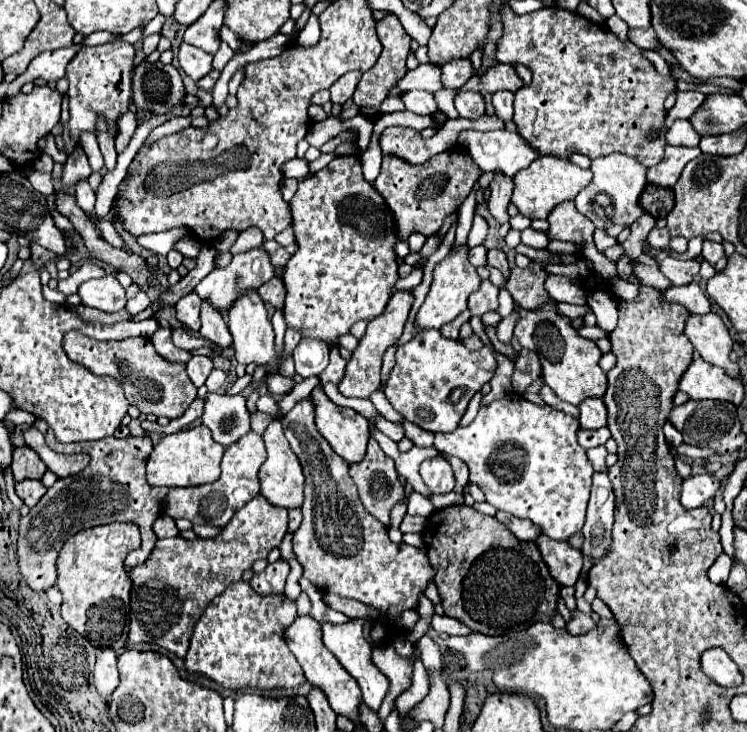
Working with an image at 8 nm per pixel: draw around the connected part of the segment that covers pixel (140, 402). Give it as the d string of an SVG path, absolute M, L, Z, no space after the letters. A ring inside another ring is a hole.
M69 331L63 337L63 349L71 361L85 365L93 375L109 375L115 377L123 389L125 397L131 405L141 409L143 415L163 415L167 419L181 417L187 407L197 397L197 387L189 381L183 363L171 363L157 355L153 343L147 337L131 337L125 341L95 341L85 337L83 333Z

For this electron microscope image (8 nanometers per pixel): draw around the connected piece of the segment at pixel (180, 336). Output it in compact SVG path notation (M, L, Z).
M181 327L181 329L173 329L173 333L171 333L171 341L173 341L173 345L175 345L175 347L187 349L187 351L201 349L201 347L203 347L203 343L207 343L205 339L199 339L197 335L187 333L183 327Z

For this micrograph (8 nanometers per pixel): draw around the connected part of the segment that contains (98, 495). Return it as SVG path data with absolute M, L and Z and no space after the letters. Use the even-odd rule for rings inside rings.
M36 419L34 426L40 431L48 431L45 441L51 449L63 454L87 453L91 457L91 463L85 471L73 477L59 479L53 487L47 489L41 501L35 507L31 507L29 515L21 517L17 559L27 585L35 591L47 591L49 587L53 587L57 581L55 561L65 541L79 531L115 521L135 523L141 529L141 547L129 551L129 557L125 557L125 567L145 563L157 541L153 533L153 521L161 515L165 495L169 493L167 487L151 487L145 479L145 463L153 449L151 439L147 435L125 439L105 437L99 441L63 444L55 441L52 429L42 419Z

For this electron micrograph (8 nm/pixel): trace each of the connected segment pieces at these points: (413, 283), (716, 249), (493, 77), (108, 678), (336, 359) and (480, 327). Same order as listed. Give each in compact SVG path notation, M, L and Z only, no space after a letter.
M413 269L409 277L405 277L405 279L399 279L399 281L395 283L393 291L403 291L403 289L415 289L415 287L417 287L417 285L421 283L421 279L423 279L423 273L419 273L419 269Z
M705 241L703 243L703 259L707 263L711 263L715 267L715 271L723 271L727 265L727 255L721 247L721 243L713 243L713 241Z
M499 63L499 65L495 65L495 67L491 67L481 79L479 77L471 77L471 81L467 81L465 85L463 85L463 89L456 90L456 93L460 91L489 91L489 93L495 93L495 91L519 91L523 87L523 81L519 79L519 75L515 73L515 69L511 67L511 65L507 65L507 63Z
M101 649L95 663L95 687L101 699L107 699L113 689L119 685L119 671L117 671L117 655L113 649Z
M331 349L331 351L335 351L335 353L331 353L329 357L331 357L331 361L329 361L329 365L327 365L327 369L321 373L321 383L327 383L327 381L331 381L331 383L339 383L341 381L341 377L343 377L343 371L345 371L345 365L347 365L347 361L339 355L339 351L337 349Z
M472 316L469 320L473 333L477 335L484 345L491 345L491 341L487 337L487 334L484 329L484 325L482 324L481 317Z

